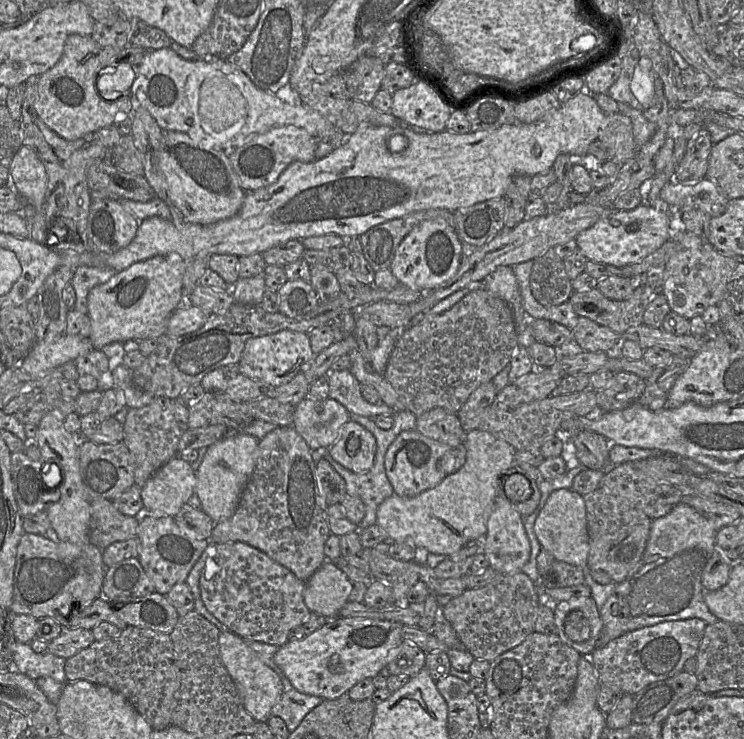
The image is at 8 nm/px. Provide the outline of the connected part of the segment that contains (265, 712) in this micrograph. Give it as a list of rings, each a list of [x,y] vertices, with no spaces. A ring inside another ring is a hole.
[[[230,630],[222,631],[219,635],[219,652],[246,711],[256,721],[267,722],[272,707],[282,693],[282,683],[278,674],[258,658],[242,637]]]

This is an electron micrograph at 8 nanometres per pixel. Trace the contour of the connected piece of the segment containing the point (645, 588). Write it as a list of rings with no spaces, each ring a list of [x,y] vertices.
[[[679,502],[665,516],[653,519],[649,538],[640,562],[628,577],[615,584],[613,594],[607,599],[600,611],[602,630],[597,646],[604,646],[609,641],[634,630],[653,626],[665,621],[678,621],[699,618],[707,624],[714,624],[719,619],[708,609],[702,586],[702,572],[716,549],[718,528],[691,506]]]

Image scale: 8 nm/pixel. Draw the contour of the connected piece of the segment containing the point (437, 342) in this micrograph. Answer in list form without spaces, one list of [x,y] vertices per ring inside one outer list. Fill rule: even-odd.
[[[478,288],[442,314],[425,313],[412,317],[409,327],[404,330],[391,352],[383,376],[403,398],[406,409],[415,416],[434,408],[457,414],[479,386],[492,381],[509,365],[518,344],[517,326],[511,307],[484,288]]]

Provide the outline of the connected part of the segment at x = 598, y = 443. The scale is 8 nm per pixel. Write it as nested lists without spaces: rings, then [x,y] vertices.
[[[582,430],[573,437],[573,444],[576,457],[587,469],[602,470],[606,474],[617,466],[609,463],[609,450],[612,444],[604,436]]]

